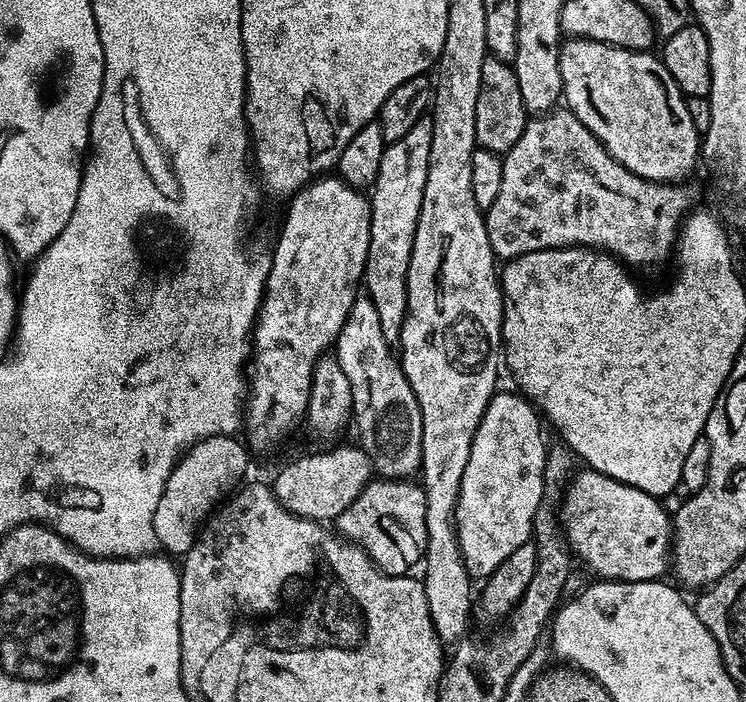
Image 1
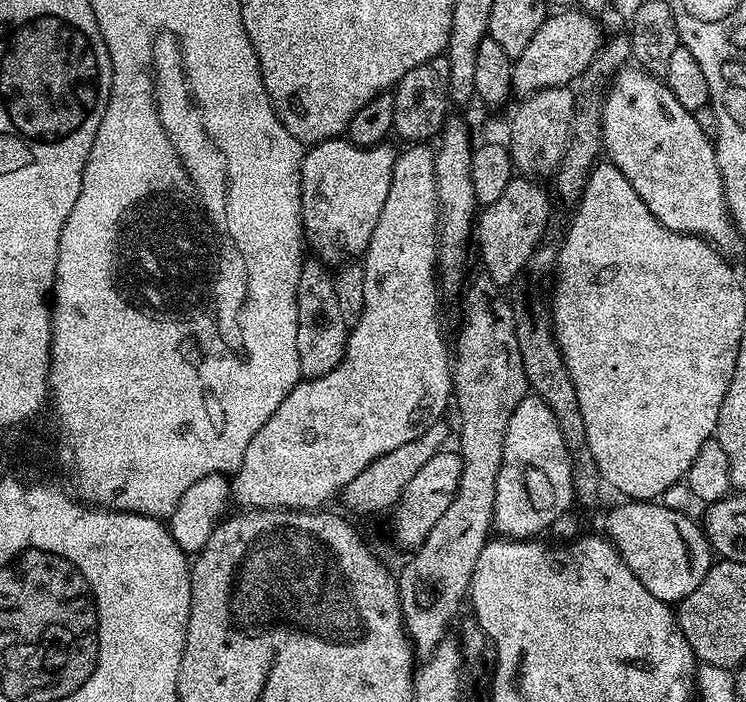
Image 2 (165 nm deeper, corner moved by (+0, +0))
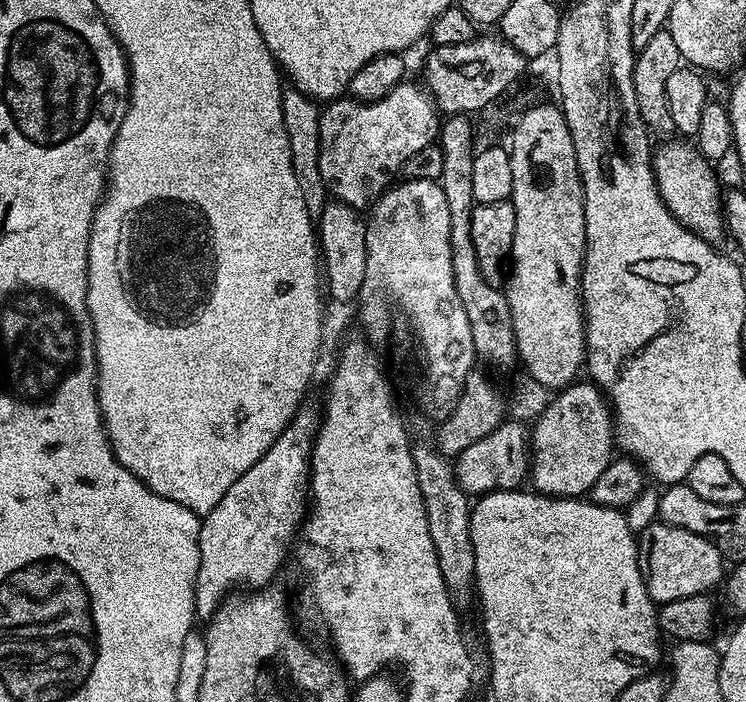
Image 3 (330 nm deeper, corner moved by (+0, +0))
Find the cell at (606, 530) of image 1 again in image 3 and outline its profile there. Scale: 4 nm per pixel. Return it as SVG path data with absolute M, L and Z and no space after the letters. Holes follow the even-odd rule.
M655 523L639 529L636 546L644 585L653 602L662 605L678 598L711 593L711 588L716 583L719 585L726 576L726 561L719 550L705 536L690 534L690 530L682 530L673 524Z

